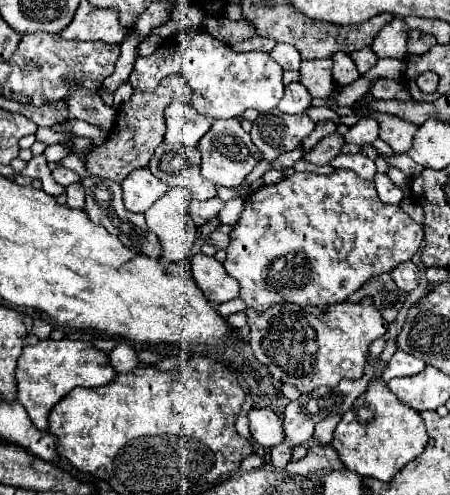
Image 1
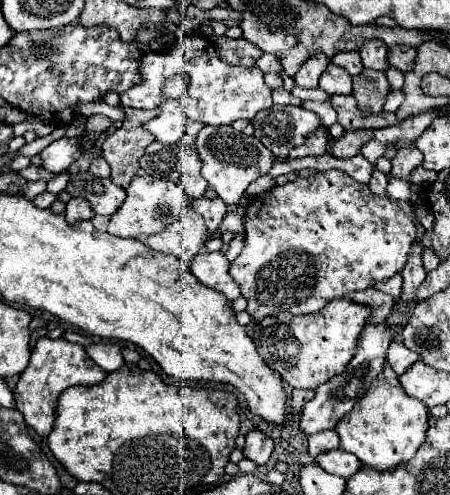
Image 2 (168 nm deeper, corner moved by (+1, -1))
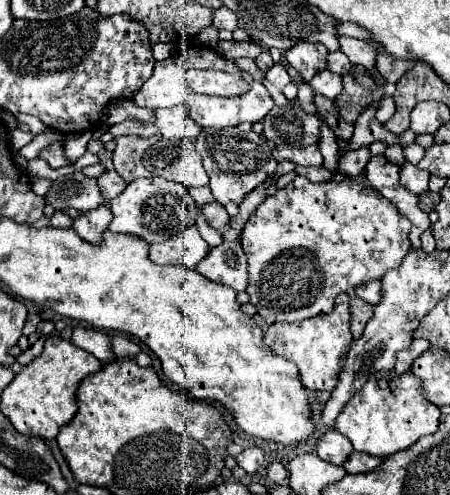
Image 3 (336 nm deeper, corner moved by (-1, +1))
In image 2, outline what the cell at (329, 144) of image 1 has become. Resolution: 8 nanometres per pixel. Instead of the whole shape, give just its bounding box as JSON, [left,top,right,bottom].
[329,129,373,157]

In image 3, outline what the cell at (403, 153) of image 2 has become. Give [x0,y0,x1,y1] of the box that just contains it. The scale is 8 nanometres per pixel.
[401,163,429,193]

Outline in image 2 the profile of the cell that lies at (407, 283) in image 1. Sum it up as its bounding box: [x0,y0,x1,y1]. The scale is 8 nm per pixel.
[375,273,403,297]

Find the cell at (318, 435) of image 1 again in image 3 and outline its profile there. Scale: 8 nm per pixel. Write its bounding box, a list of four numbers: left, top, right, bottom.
[317,429,353,467]

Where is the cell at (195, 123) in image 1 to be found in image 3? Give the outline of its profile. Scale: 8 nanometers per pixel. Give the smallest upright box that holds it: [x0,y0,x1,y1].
[155,105,201,141]

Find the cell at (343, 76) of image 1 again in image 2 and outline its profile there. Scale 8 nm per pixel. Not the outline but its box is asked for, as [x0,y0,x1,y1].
[319,63,353,95]

